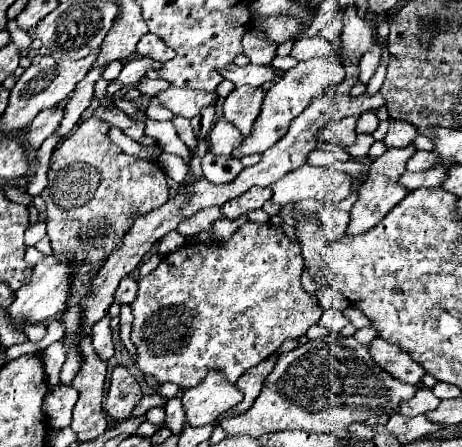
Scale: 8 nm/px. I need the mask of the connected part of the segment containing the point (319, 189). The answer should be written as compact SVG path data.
M302 165L270 186L273 193L271 200L280 207L302 199L316 199L322 203L338 199L340 203L350 195L350 187L352 179L342 171L334 171L332 167Z

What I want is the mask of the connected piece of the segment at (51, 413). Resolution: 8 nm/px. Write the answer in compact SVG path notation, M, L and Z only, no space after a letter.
M52 385L48 389L48 395L44 397L44 413L52 427L62 429L70 425L72 419L72 407L76 405L78 391L70 385Z

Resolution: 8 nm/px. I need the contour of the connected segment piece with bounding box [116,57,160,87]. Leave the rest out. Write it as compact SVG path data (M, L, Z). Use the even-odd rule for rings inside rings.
M140 57L140 59L130 59L130 61L124 63L124 69L122 69L122 73L118 75L116 83L124 85L124 87L134 85L136 81L140 81L140 79L146 75L146 71L148 71L150 67L160 69L160 63L158 63L158 61L152 61L152 59L144 59L144 57Z

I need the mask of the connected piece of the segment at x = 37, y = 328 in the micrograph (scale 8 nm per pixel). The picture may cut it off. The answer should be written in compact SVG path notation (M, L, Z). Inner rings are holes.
M24 325L24 333L32 343L38 343L46 335L46 327L44 325Z

